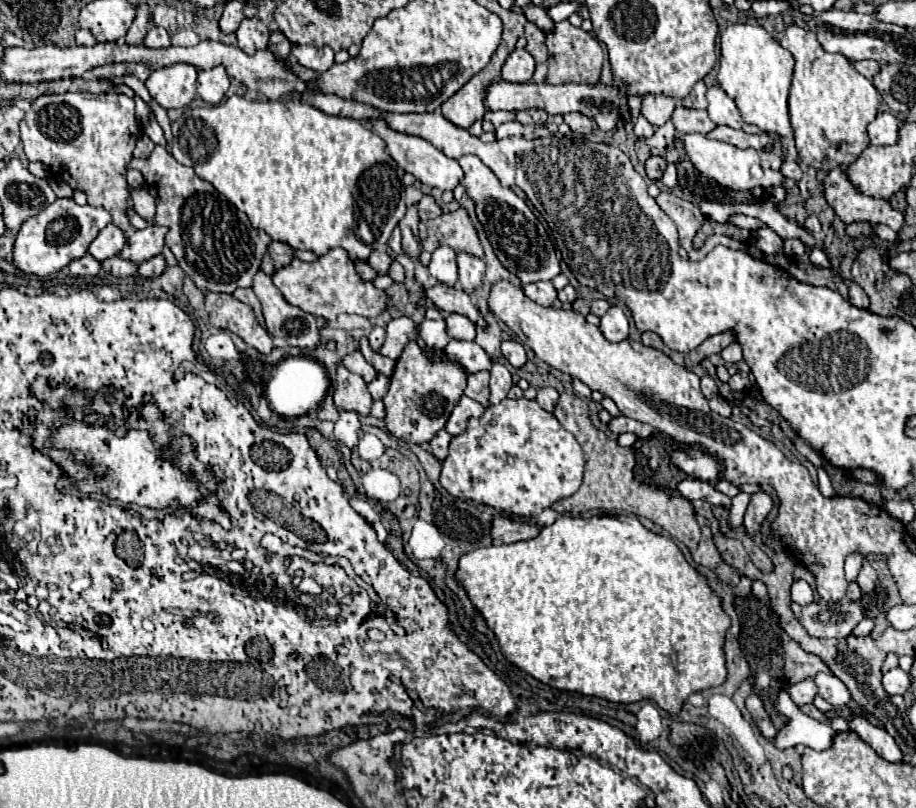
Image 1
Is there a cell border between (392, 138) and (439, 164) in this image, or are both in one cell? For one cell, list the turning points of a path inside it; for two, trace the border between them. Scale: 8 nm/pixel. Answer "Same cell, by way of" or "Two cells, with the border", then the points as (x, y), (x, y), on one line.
Same cell, by way of (395, 139), (429, 160)

